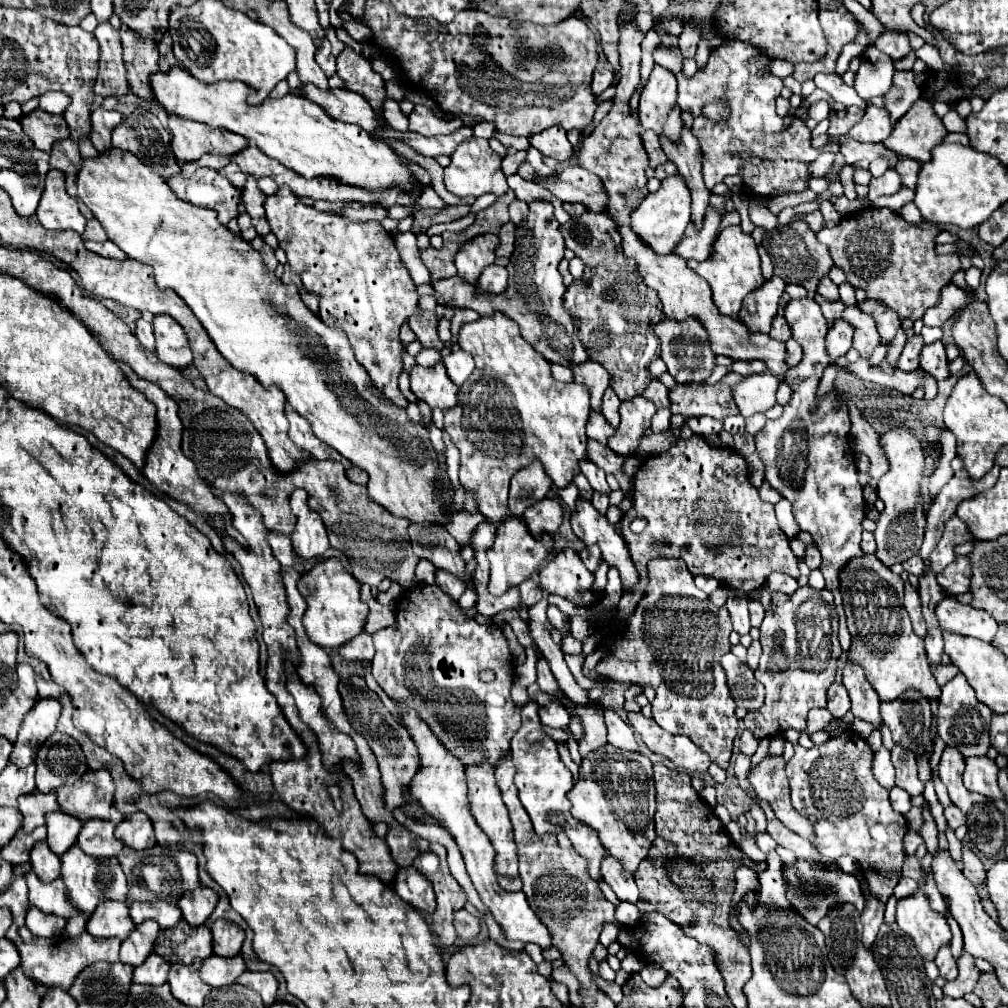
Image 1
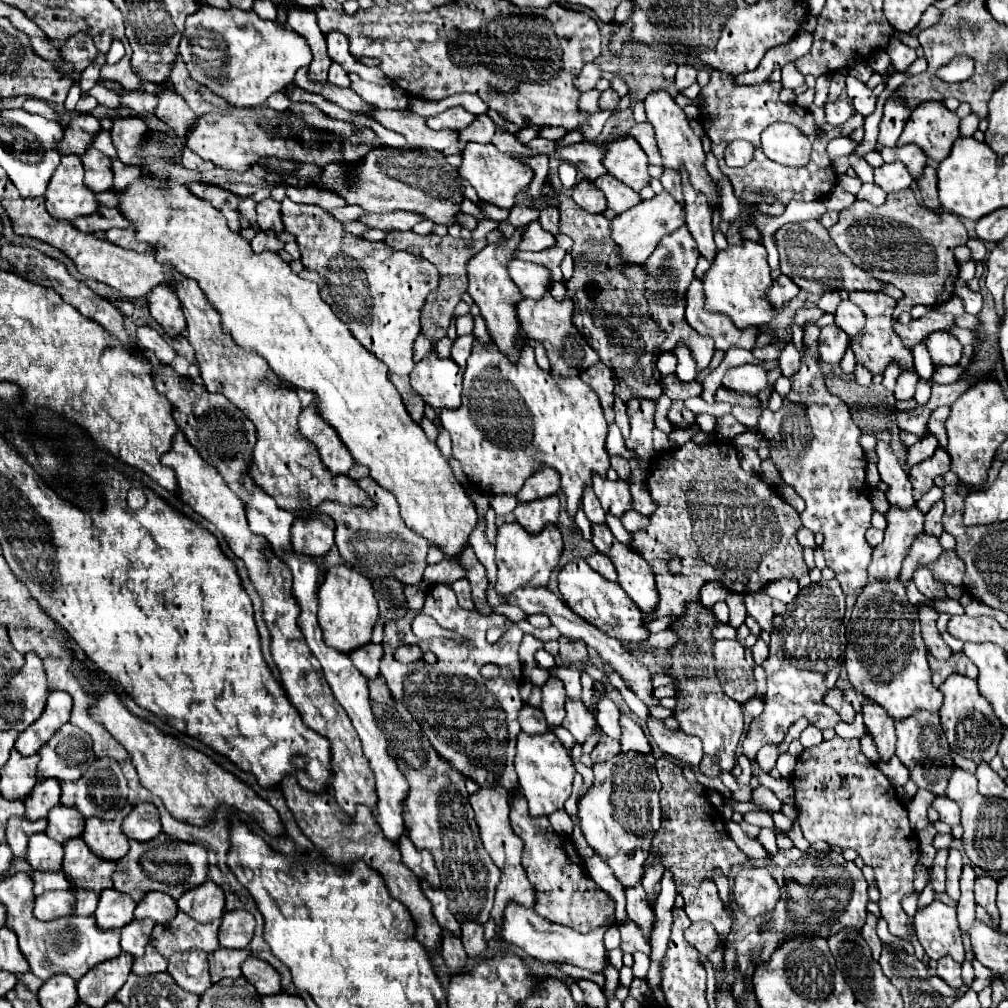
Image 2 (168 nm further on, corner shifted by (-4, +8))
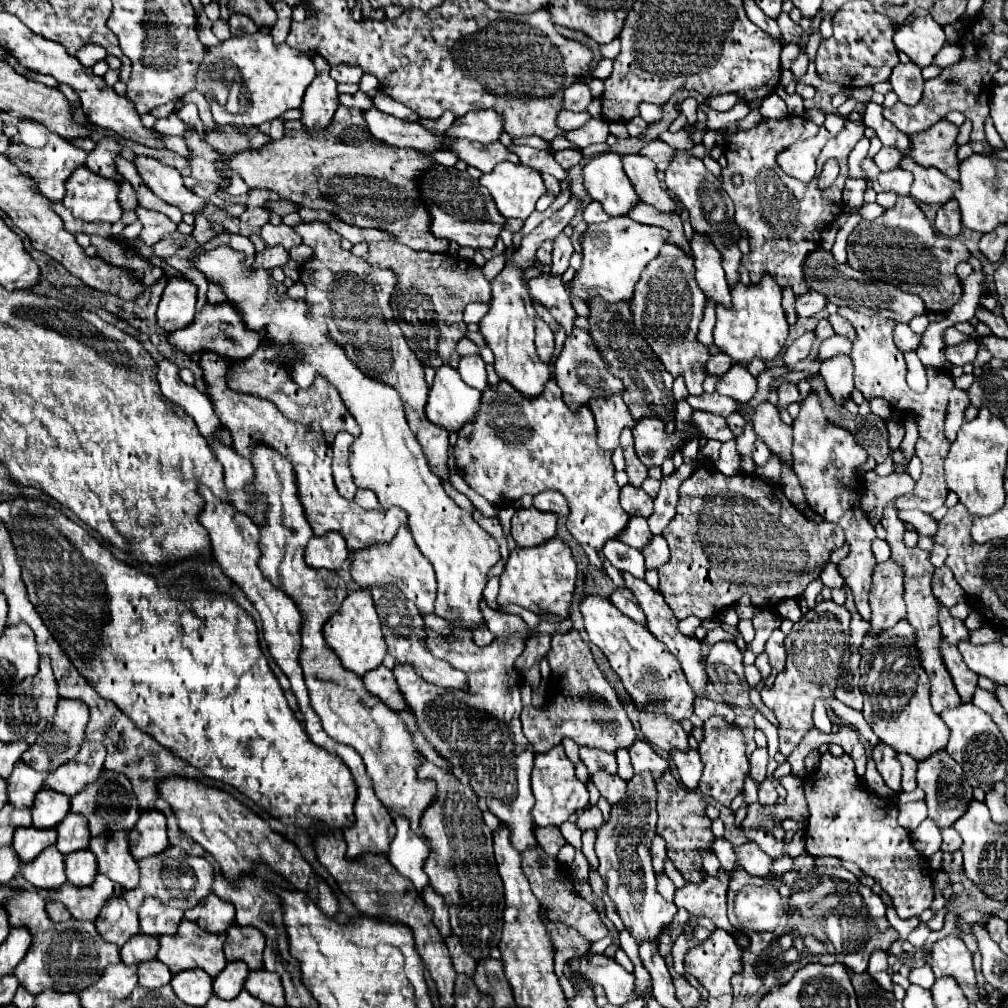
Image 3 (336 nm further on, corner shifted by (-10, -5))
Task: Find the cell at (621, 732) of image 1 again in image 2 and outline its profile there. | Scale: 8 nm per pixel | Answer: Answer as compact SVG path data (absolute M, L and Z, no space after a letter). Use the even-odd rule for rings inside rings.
M622 714L620 726L622 726L622 738L620 738L622 752L628 752L628 750L642 752L642 754L650 752L650 742L648 742L642 726L636 720L632 720L628 714Z

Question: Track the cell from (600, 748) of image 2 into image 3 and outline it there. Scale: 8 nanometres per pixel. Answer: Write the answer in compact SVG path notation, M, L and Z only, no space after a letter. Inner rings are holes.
M598 771L594 777L592 777L596 789L600 791L600 795L610 803L610 805L616 805L624 799L626 795L626 783L618 777L618 775L608 775L606 771Z

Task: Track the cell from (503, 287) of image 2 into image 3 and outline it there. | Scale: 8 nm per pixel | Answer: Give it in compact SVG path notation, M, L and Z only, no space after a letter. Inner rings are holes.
M570 197L570 201L556 211L550 219L544 219L542 225L538 225L530 235L522 239L520 249L514 251L512 261L502 269L502 273L490 283L492 285L492 301L490 313L480 321L480 333L486 337L488 347L494 351L494 369L496 375L504 381L508 381L516 391L520 391L524 397L536 397L542 393L544 383L550 379L550 369L548 365L538 357L536 345L534 345L534 315L536 309L528 297L528 289L522 285L522 269L530 267L532 261L536 259L536 249L540 247L542 241L554 239L564 231L564 227L572 221L576 211L580 209L580 199Z

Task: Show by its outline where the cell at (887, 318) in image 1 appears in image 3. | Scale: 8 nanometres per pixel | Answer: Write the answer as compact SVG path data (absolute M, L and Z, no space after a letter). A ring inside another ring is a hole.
M842 307L840 313L854 325L856 329L856 341L850 353L850 359L854 363L854 385L856 389L870 401L876 397L886 399L894 411L900 415L912 415L914 423L918 427L918 439L916 439L916 455L922 461L922 477L918 479L914 491L910 495L898 497L892 501L898 509L920 509L924 513L932 513L938 507L944 505L948 487L944 481L944 457L950 451L950 441L944 435L944 415L948 409L948 393L954 389L954 379L946 371L940 371L936 367L926 367L928 377L928 389L924 393L916 393L906 383L906 361L902 351L894 345L892 331L896 321L884 319L878 315L862 315L858 311L852 311L848 307Z

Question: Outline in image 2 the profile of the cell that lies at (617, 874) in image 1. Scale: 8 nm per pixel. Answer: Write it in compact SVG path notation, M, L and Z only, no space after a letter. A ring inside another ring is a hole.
M642 884L630 888L630 890L624 890L626 892L626 912L628 916L638 924L642 926L642 932L644 936L648 936L650 928L652 928L652 920L654 920L654 914L652 910L648 908L648 902L646 902L646 892L642 888Z

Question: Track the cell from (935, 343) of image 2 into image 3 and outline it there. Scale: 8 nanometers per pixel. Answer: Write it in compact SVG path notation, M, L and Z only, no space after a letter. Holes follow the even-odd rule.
M964 341L960 345L954 345L954 347L948 347L946 349L946 359L952 363L952 365L966 365L966 363L972 363L976 359L976 343L974 341Z

